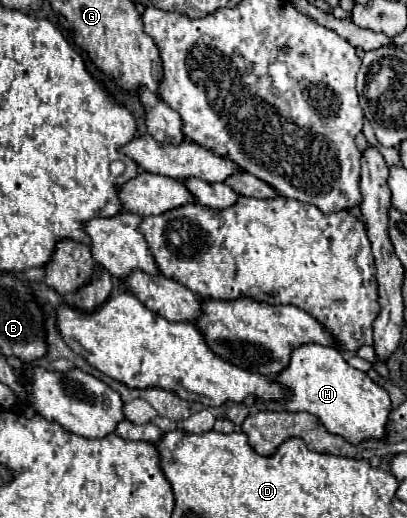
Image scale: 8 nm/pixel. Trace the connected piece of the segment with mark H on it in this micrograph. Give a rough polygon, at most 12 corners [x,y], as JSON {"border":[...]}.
{"border":[[303,343],[275,381],[357,445],[383,439],[391,401],[337,347]]}

